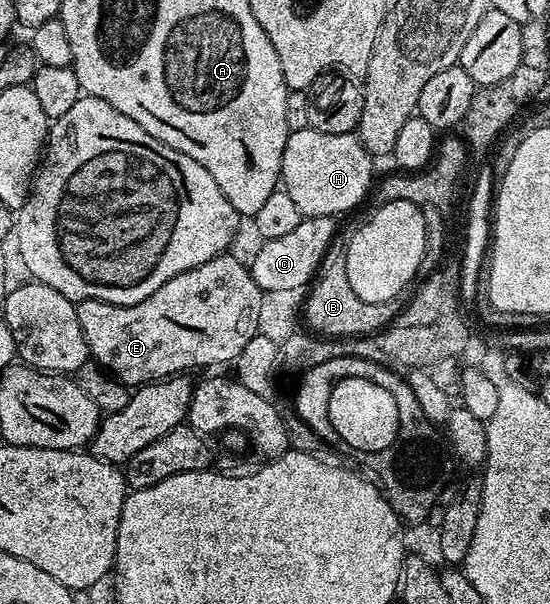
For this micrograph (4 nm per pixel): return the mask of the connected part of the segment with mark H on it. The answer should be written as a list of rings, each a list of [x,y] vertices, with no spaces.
[[[308,128],[286,138],[280,185],[292,195],[292,203],[296,203],[303,217],[337,218],[338,213],[346,213],[367,200],[375,180],[373,164],[370,152],[354,133],[328,135]]]

